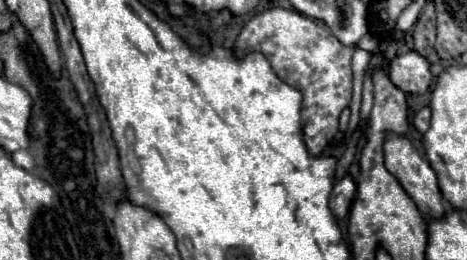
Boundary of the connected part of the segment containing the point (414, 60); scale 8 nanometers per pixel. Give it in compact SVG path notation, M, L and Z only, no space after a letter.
M414 50L392 58L388 76L392 84L406 94L424 94L428 92L432 82L432 74L430 74L430 66L426 58L422 58Z

